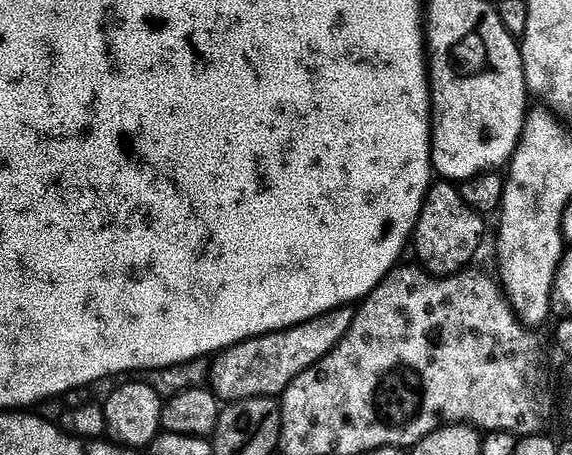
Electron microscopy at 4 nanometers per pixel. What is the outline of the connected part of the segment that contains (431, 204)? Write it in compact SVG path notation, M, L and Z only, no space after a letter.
M439 180L427 191L427 200L415 225L413 250L424 270L436 276L458 274L472 265L475 253L483 242L484 215L478 214L461 196L459 186Z

